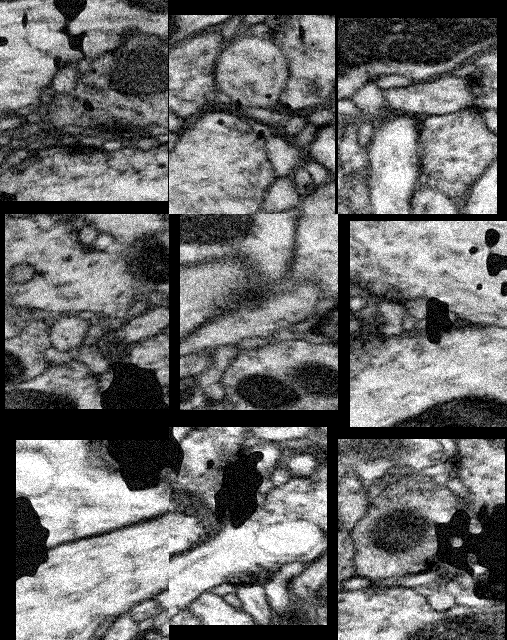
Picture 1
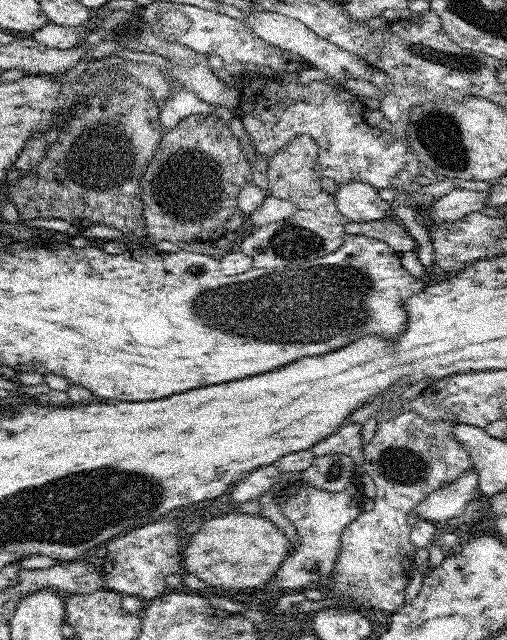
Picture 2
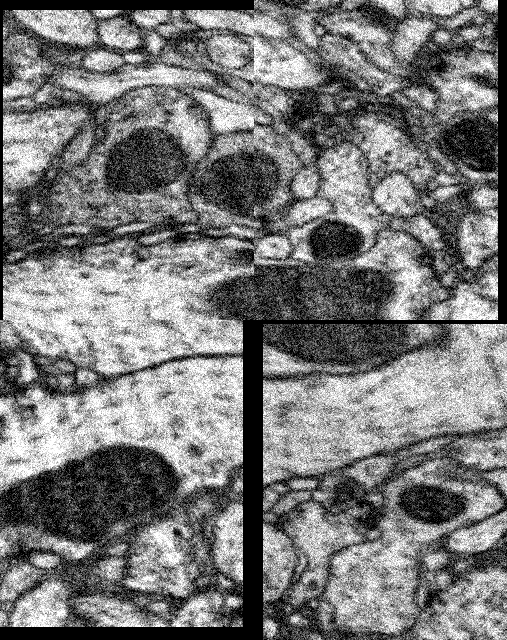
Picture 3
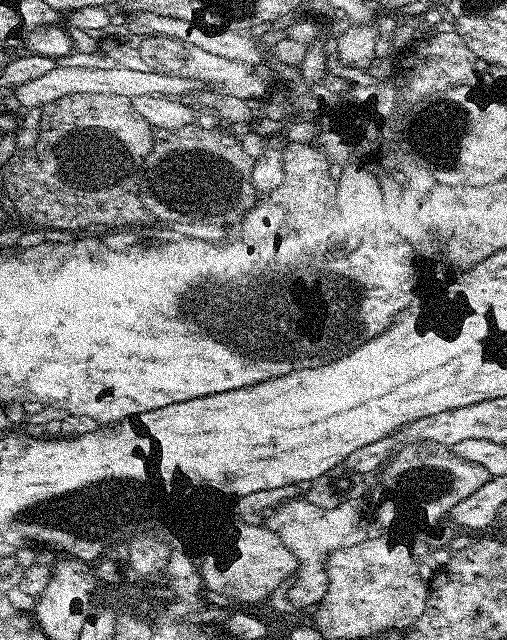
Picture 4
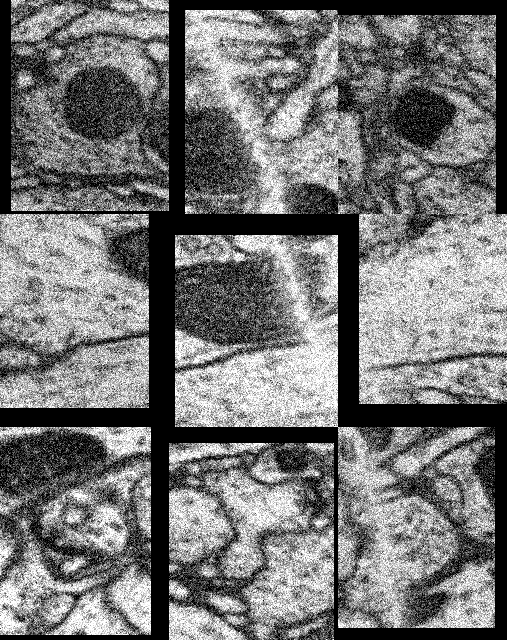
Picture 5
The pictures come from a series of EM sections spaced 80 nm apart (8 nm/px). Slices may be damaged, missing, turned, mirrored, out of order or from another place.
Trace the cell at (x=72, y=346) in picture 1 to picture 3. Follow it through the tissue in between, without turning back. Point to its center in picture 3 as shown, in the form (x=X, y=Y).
(x=395, y=193)

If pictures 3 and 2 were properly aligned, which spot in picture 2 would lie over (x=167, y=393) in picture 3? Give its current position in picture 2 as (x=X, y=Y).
(x=175, y=421)

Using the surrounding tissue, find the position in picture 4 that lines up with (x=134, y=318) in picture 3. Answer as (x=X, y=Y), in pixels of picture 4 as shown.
(x=123, y=330)

